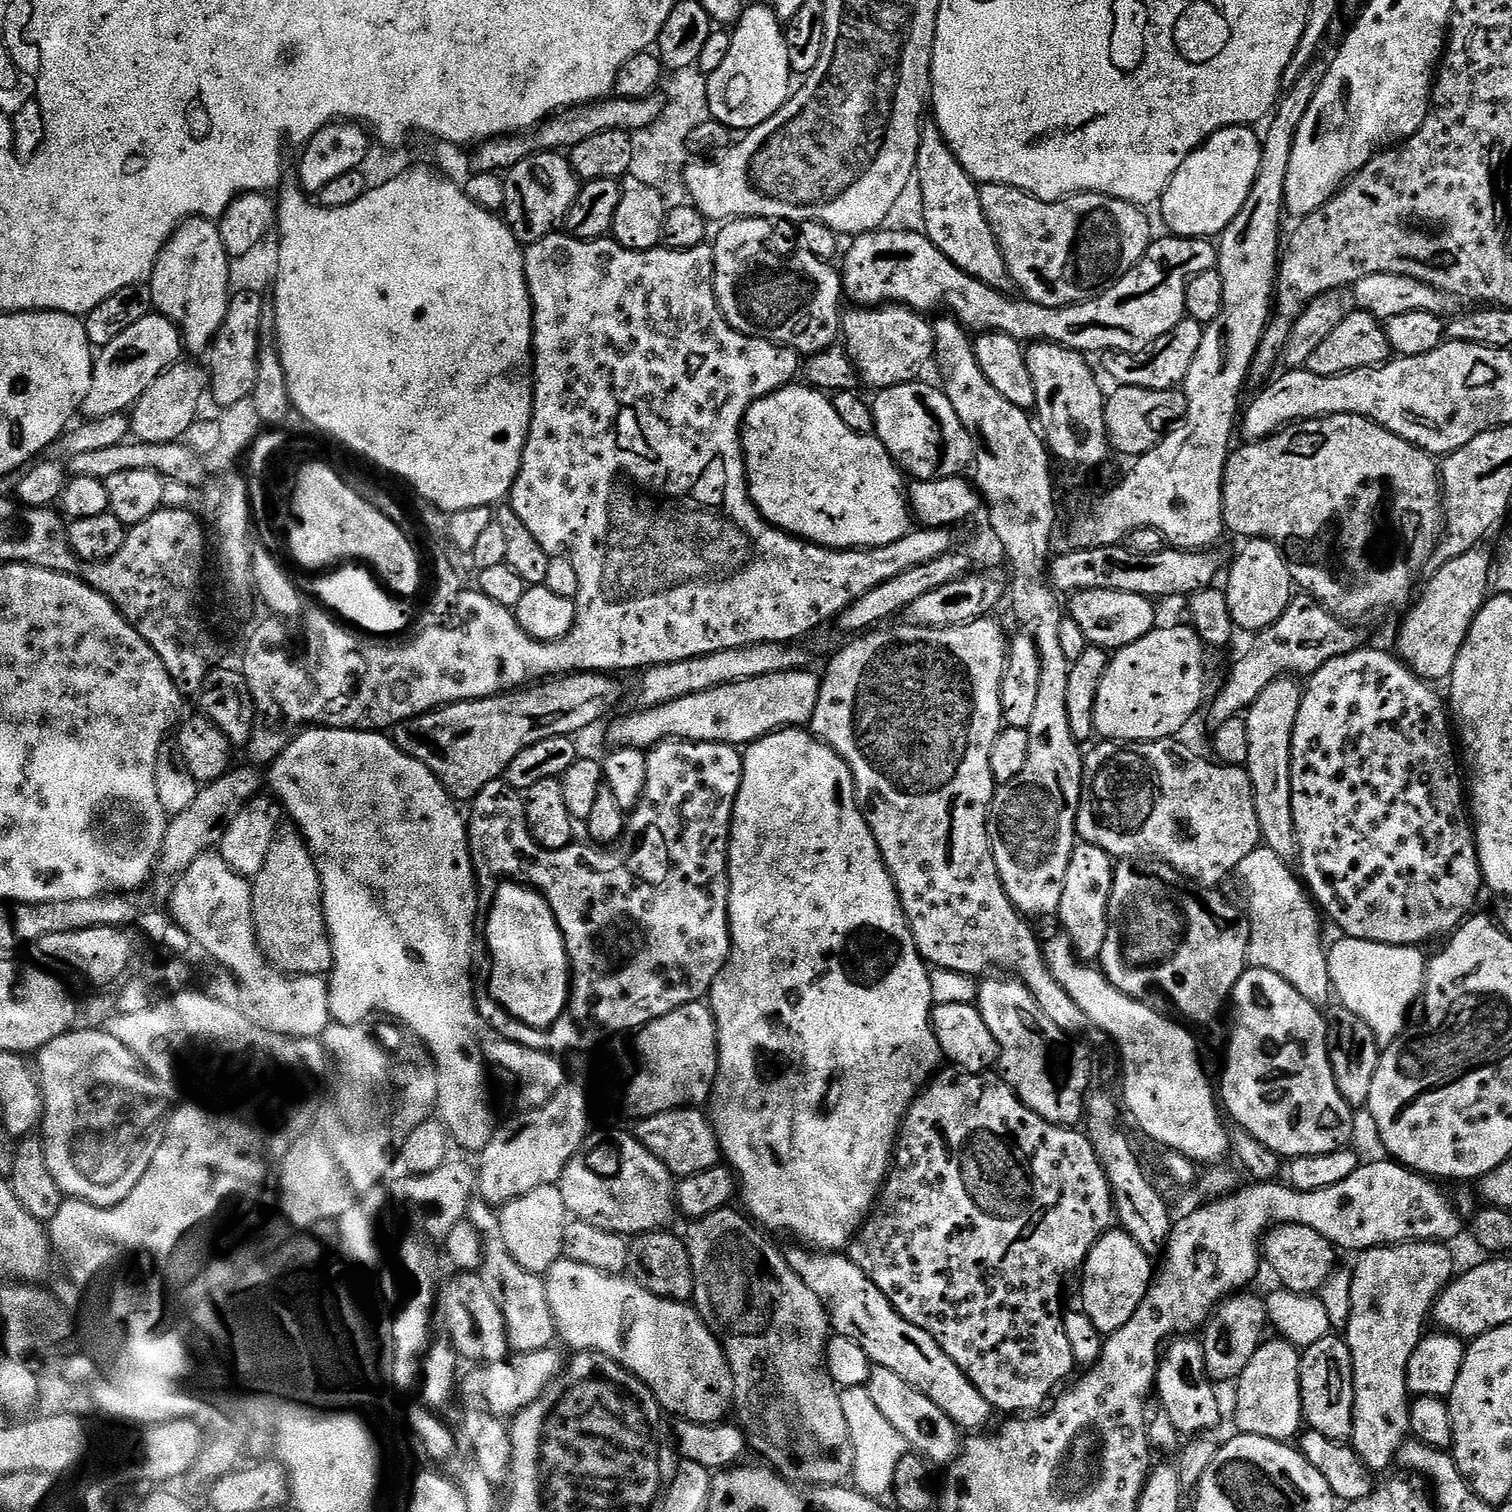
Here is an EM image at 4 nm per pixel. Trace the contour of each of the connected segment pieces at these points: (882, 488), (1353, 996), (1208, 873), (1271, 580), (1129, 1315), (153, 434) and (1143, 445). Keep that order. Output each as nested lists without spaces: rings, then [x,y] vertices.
[[[793,382],[750,406],[742,435],[748,486],[756,507],[763,511],[764,519],[784,531],[830,546],[880,547],[898,542],[914,524],[910,492],[906,484],[904,488],[905,473],[883,441],[872,434],[855,432],[844,421],[847,419],[839,407],[823,395],[827,396],[819,387]]]
[[[1344,936],[1336,945],[1327,949],[1332,988],[1344,1003],[1343,1011],[1358,1017],[1372,1031],[1377,1044],[1381,1046],[1400,1035],[1409,1023],[1408,1015],[1411,1012],[1413,1015],[1414,1009],[1421,1003],[1424,986],[1428,983],[1428,960],[1420,951],[1419,947],[1410,944],[1379,944],[1353,936]]]
[[[1169,738],[1166,740],[1110,740],[1105,739],[1092,753],[1086,756],[1086,803],[1081,807],[1078,818],[1078,836],[1085,844],[1096,844],[1107,850],[1113,858],[1159,858],[1166,864],[1171,864],[1179,872],[1183,872],[1189,880],[1199,882],[1204,886],[1220,886],[1228,875],[1235,873],[1240,863],[1248,854],[1261,847],[1262,835],[1260,822],[1256,813],[1256,794],[1252,789],[1252,782],[1248,777],[1247,767],[1225,766],[1215,759],[1207,760],[1199,756],[1188,744],[1183,744],[1183,739]]]
[[[1252,538],[1236,556],[1228,572],[1228,605],[1237,629],[1244,628],[1251,634],[1259,634],[1269,628],[1290,606],[1294,595],[1291,567],[1279,544],[1263,538]]]
[[[1116,1231],[1105,1232],[1086,1261],[1088,1281],[1084,1284],[1084,1308],[1104,1334],[1117,1332],[1136,1317],[1154,1279],[1154,1267],[1148,1261],[1150,1256],[1144,1245],[1131,1232]]]
[[[177,362],[169,366],[150,385],[150,390],[130,408],[130,432],[137,441],[142,440],[176,440],[185,437],[191,426],[201,415],[200,403],[204,395],[210,392],[210,372],[200,364]]]
[[[1120,386],[1117,392],[1107,397],[1105,422],[1108,442],[1124,456],[1139,458],[1164,439],[1181,420],[1188,409],[1188,398],[1176,388],[1150,390],[1138,386]]]

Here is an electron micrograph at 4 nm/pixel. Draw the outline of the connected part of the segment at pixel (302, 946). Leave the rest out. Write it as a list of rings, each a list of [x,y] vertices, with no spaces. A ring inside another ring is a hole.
[[[281,827],[276,841],[266,854],[266,866],[251,881],[252,917],[256,923],[256,941],[277,973],[293,976],[323,977],[332,971],[332,939],[324,917],[324,891],[316,863],[300,829]]]

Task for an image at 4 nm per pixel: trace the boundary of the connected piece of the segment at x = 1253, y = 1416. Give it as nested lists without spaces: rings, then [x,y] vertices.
[[[1265,1339],[1254,1354],[1254,1358],[1250,1358],[1250,1366],[1246,1366],[1244,1373],[1238,1377],[1240,1389],[1236,1392],[1236,1424],[1240,1427],[1237,1429],[1246,1436],[1292,1442],[1301,1435],[1302,1425],[1305,1423],[1302,1390],[1300,1389],[1300,1358],[1302,1352],[1289,1340],[1275,1339]]]

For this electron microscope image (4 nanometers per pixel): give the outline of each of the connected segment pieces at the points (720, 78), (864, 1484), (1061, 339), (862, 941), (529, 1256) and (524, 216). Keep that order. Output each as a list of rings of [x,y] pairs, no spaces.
[[[767,3],[745,7],[731,29],[730,50],[718,70],[708,77],[709,110],[712,119],[733,130],[762,126],[766,118],[778,114],[793,91],[794,73],[782,21]]]
[[[867,1387],[847,1389],[846,1407],[848,1419],[852,1422],[852,1433],[856,1436],[855,1483],[866,1495],[883,1497],[883,1492],[887,1493],[891,1489],[895,1475],[898,1474],[898,1464],[909,1451],[910,1444],[894,1426],[894,1422],[886,1418],[886,1414],[876,1404],[873,1393]]]
[[[877,230],[861,232],[848,248],[842,267],[842,288],[848,296],[860,306],[880,306],[885,302],[897,302],[921,314],[931,313],[931,308],[940,308],[945,304],[949,313],[963,324],[966,329],[993,330],[1005,332],[1021,342],[1052,341],[1062,347],[1073,348],[1083,354],[1100,352],[1107,354],[1113,350],[1118,352],[1137,352],[1150,342],[1162,338],[1178,322],[1186,319],[1186,286],[1191,277],[1211,272],[1218,264],[1218,248],[1211,239],[1199,236],[1174,236],[1153,239],[1148,252],[1139,262],[1120,279],[1110,290],[1093,300],[1081,304],[1067,304],[1061,308],[1051,308],[1036,304],[1029,299],[1015,300],[1004,292],[999,292],[991,283],[968,275],[928,240],[923,232],[908,233],[902,230]]]
[[[792,726],[787,731],[769,732],[759,737],[753,743],[756,745],[746,764],[744,788],[740,792],[742,823],[738,828],[738,844],[744,847],[744,856],[748,859],[748,876],[752,879],[752,912],[756,917],[752,920],[749,932],[741,936],[739,933],[735,937],[732,957],[714,985],[714,997],[717,1000],[714,1011],[716,1021],[720,1024],[723,1055],[720,1058],[720,1071],[712,1083],[710,1119],[720,1138],[723,1159],[734,1169],[742,1185],[742,1196],[744,1192],[744,1200],[749,1208],[747,1211],[765,1229],[793,1232],[798,1239],[817,1244],[820,1250],[844,1250],[869,1223],[894,1164],[904,1117],[941,1067],[942,1055],[936,1037],[934,1006],[932,1010],[932,1003],[935,1005],[938,999],[934,976],[928,973],[930,965],[921,953],[913,925],[908,925],[896,880],[860,809],[856,776],[851,766],[842,757],[836,756],[830,745],[815,740],[806,729],[804,726]]]
[[[557,1185],[538,1186],[503,1205],[498,1212],[498,1235],[509,1259],[533,1274],[540,1274],[558,1256],[560,1230],[566,1223],[564,1199]]]
[[[556,150],[533,151],[532,155],[522,158],[522,162],[507,169],[503,182],[506,202],[502,212],[508,226],[522,242],[535,242],[557,231],[567,221],[568,211],[574,206],[582,187],[571,159]]]

